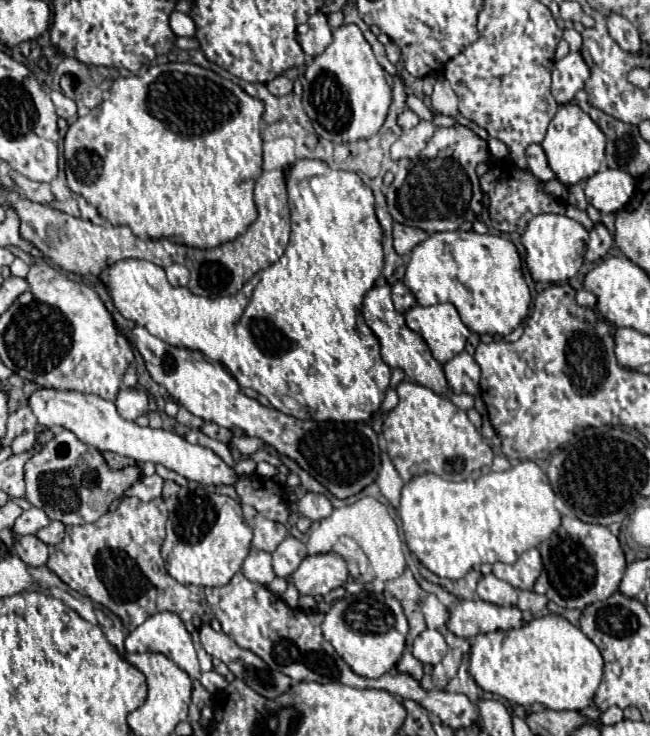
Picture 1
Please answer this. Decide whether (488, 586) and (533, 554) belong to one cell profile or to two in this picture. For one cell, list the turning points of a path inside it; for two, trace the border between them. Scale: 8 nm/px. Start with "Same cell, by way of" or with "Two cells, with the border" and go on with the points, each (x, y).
Two cells, with the border (493, 572), (495, 577), (510, 583), (519, 591)

